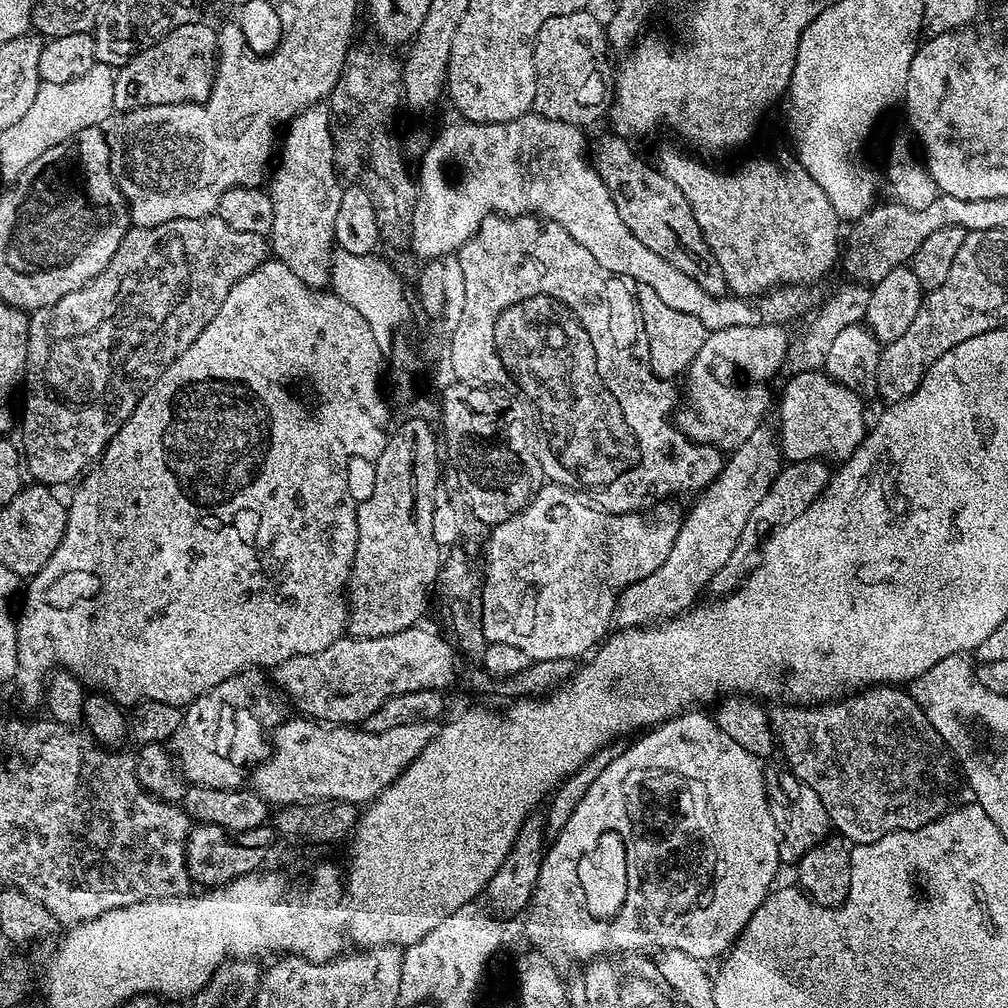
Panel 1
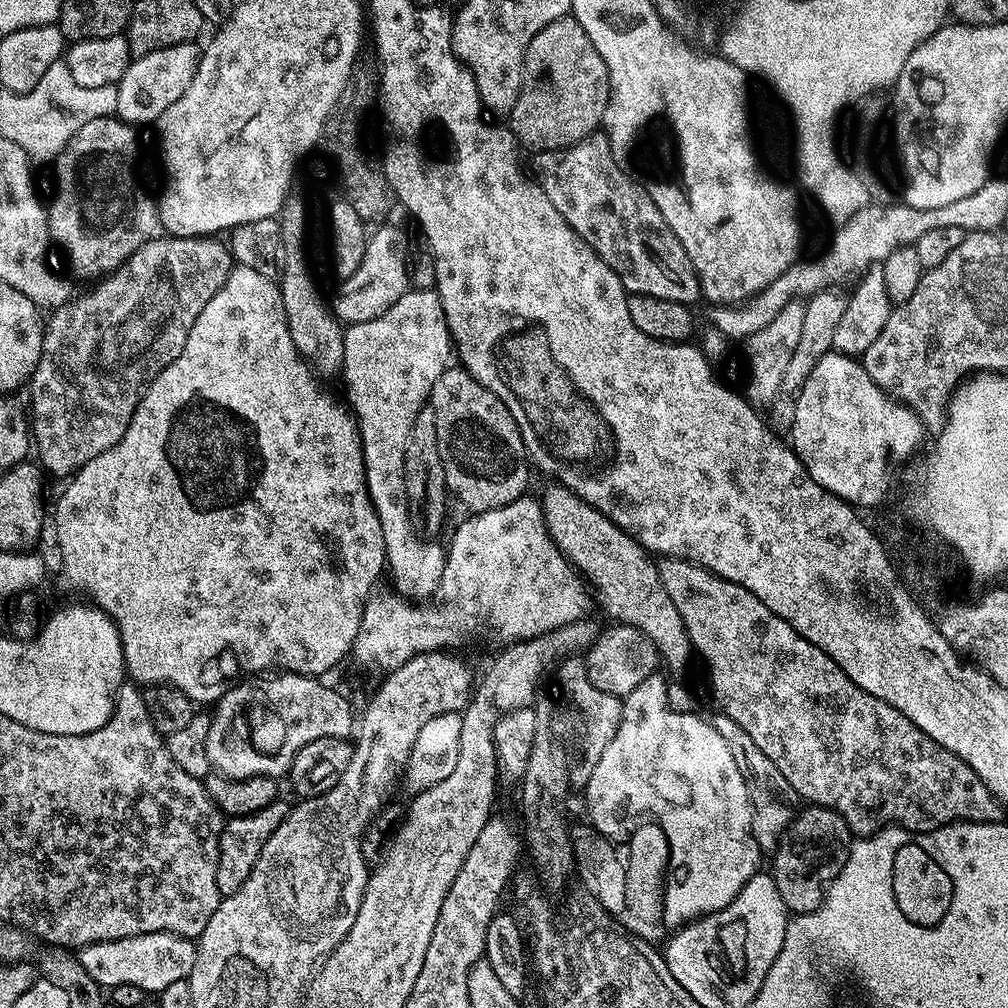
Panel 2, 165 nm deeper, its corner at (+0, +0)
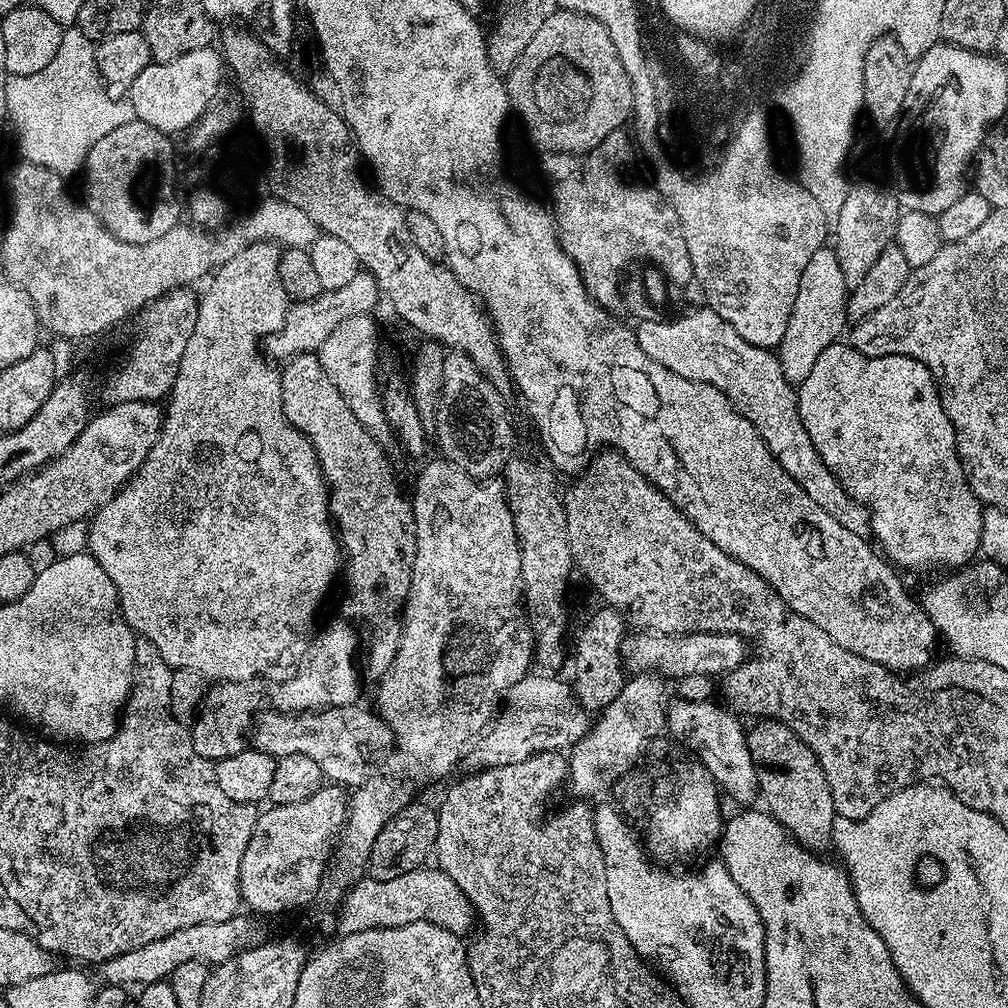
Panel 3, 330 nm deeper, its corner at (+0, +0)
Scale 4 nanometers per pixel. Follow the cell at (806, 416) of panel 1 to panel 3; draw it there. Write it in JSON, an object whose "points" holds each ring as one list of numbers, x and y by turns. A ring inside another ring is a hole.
{"points":[[837,342,826,350,822,350,822,354,818,354,818,362,814,362,810,374,798,385,796,401,802,418,802,426,806,426,806,434,810,434,810,442,814,442,814,450,818,450,822,462,826,462,826,466,834,474,834,478,838,478,838,482,842,482,846,494,850,494,850,498,854,498,868,509,871,535,873,537,876,535,875,543,877,545,880,543,884,547,883,555,897,569,952,568,948,570,960,570,971,561,968,559,972,555,980,552,984,508,980,499,974,494,974,490,970,490,968,480,964,477,964,467,956,449,956,431,942,406,934,378,920,362,909,356,870,358,858,350,854,350,851,343]]}

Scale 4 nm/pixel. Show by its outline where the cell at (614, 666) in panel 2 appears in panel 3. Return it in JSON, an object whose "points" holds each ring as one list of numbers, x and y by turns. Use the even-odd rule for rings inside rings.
{"points":[[640,630,623,641,623,667,636,674,659,673,661,677,681,678,704,675,720,678,744,663,750,648,744,637,729,632,689,632,687,634,653,634]]}

